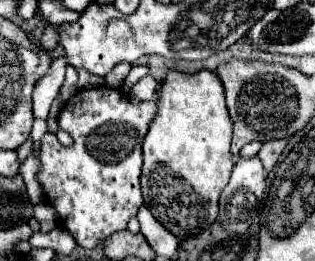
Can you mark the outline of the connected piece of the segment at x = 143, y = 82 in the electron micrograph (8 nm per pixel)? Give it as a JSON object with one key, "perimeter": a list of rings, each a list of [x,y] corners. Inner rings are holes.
{"perimeter":[[[145,75],[143,79],[139,79],[137,85],[133,85],[133,89],[127,93],[127,97],[133,103],[141,103],[141,101],[153,99],[155,97],[155,89],[157,89],[157,81],[151,75]]]}

